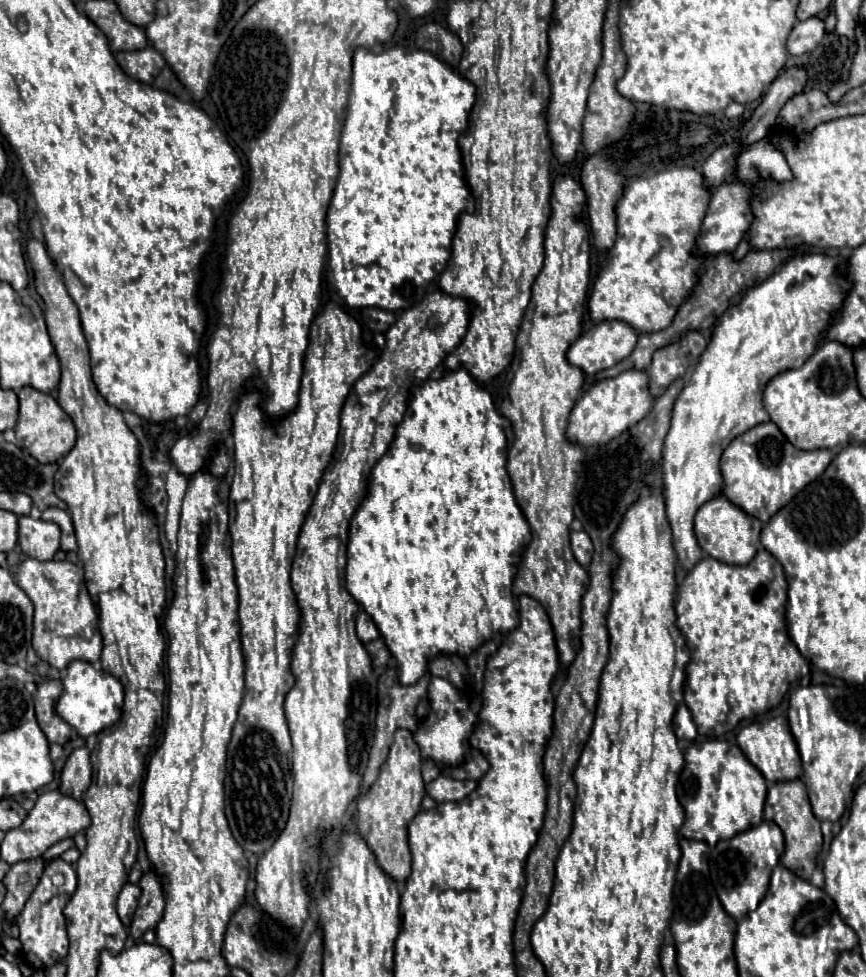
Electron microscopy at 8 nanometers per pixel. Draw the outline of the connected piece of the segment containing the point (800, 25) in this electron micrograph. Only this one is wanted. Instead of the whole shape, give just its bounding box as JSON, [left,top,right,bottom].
[786,18,826,56]

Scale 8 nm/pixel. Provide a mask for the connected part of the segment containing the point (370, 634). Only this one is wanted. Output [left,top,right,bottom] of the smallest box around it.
[356,610,380,644]

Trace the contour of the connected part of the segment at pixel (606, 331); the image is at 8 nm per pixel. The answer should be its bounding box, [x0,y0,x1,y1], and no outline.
[566,322,638,376]

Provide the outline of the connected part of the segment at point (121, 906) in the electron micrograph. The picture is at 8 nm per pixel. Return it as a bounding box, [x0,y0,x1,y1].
[116,882,142,926]

